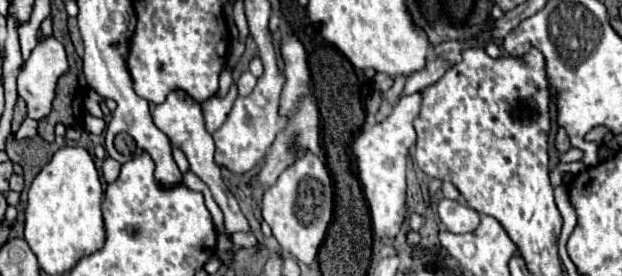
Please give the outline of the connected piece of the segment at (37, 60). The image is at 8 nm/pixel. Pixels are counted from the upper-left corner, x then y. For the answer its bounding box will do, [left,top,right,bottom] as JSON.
[18,38,68,120]

